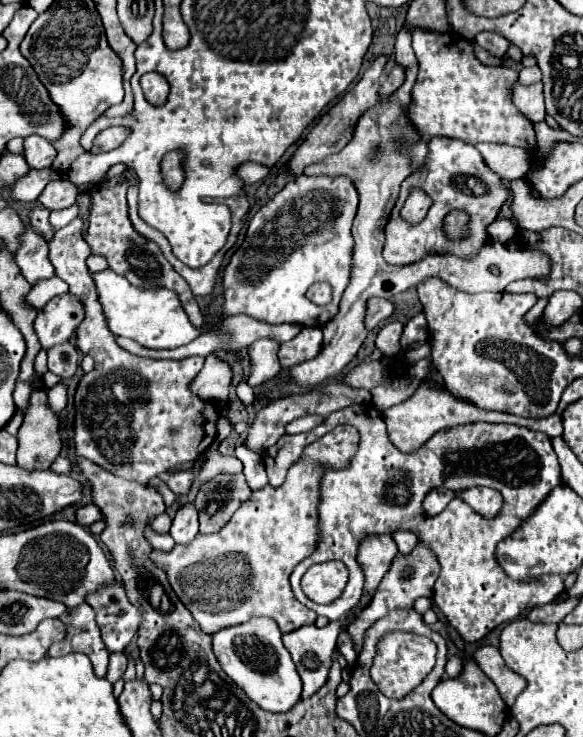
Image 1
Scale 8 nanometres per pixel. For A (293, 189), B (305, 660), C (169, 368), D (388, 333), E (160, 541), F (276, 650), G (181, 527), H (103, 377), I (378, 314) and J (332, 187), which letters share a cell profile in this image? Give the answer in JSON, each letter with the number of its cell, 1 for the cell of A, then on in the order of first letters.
{"A":1,"B":2,"C":3,"D":4,"E":5,"F":6,"G":7,"H":3,"I":8,"J":1}

